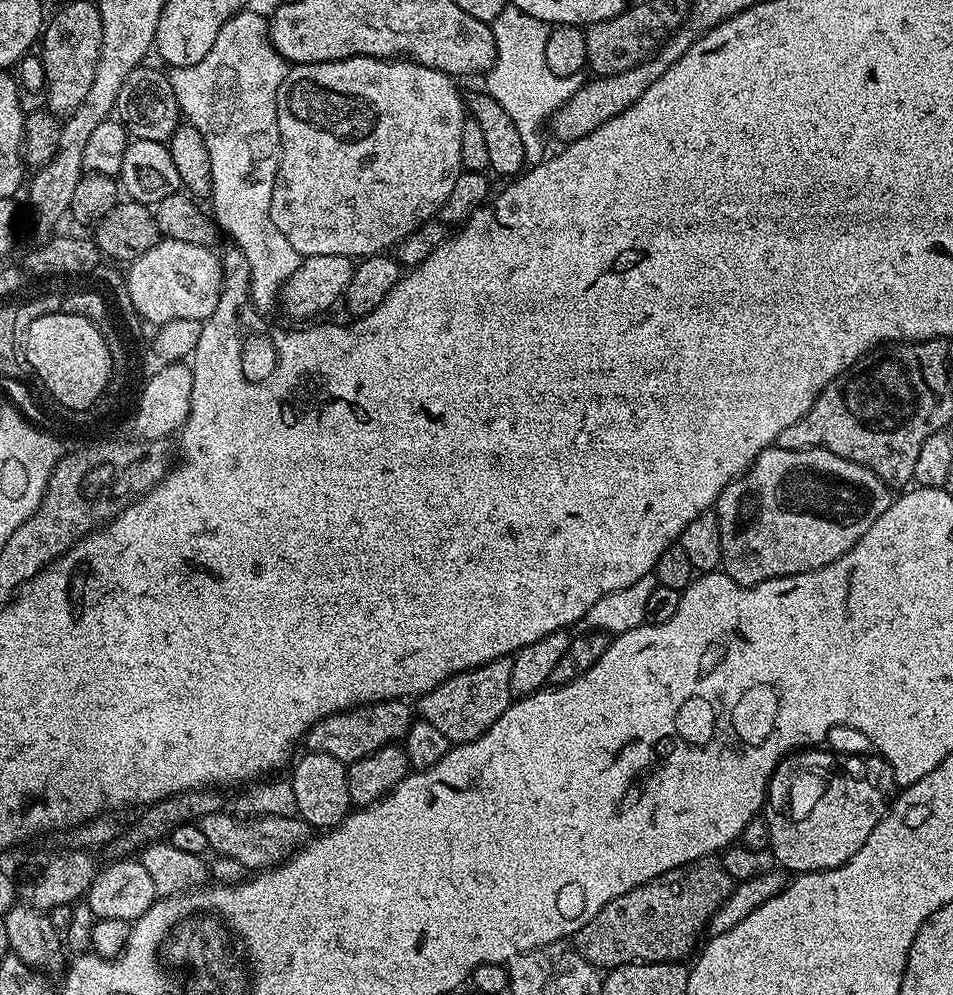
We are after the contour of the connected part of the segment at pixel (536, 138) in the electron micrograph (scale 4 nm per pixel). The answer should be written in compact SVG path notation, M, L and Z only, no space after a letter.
M509 6L502 10L502 14L498 14L491 26L496 61L486 73L487 94L494 98L494 102L498 102L498 106L502 106L502 110L506 110L518 134L522 134L525 165L541 164L546 159L543 136L546 125L557 109L579 90L581 77L559 76L550 71L550 66L546 66L546 38L550 28L538 18L530 18L530 14Z

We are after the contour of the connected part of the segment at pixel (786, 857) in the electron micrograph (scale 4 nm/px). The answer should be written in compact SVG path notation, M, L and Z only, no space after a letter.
M834 784L834 790L828 798L824 798L820 804L817 804L812 817L806 820L806 832L778 832L778 828L770 828L770 838L772 853L776 855L776 862L779 867L792 874L803 874L805 872L825 872L831 868L842 866L870 838L874 826L884 817L886 811L886 796L876 796L868 784Z

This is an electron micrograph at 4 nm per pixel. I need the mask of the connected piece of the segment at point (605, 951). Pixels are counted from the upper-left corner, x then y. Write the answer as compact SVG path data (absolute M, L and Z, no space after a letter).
M703 856L701 860L692 860L606 902L586 926L577 930L575 950L601 970L620 968L624 964L683 961L683 956L691 957L697 951L701 943L699 932L707 929L714 910L726 902L733 887L734 882L719 859Z

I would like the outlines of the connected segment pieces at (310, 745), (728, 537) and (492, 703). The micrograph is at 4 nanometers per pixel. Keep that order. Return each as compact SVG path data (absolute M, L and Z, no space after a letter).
M380 700L376 704L361 704L347 712L323 716L305 734L303 747L309 752L330 754L330 758L338 758L345 766L358 762L358 758L366 758L374 754L374 750L382 750L388 744L403 741L414 719L413 709L411 712L406 705L404 700Z
M773 446L756 455L747 472L726 486L714 511L722 534L722 571L744 588L758 582L818 570L846 554L886 514L894 496L866 466L838 458L825 448Z
M503 656L491 660L489 664L454 674L446 682L434 686L434 690L419 697L419 719L437 727L453 745L477 740L482 734L486 734L486 730L490 730L490 726L494 726L494 722L498 722L498 718L502 718L502 714L512 703L514 693L510 686L511 673L512 656Z

